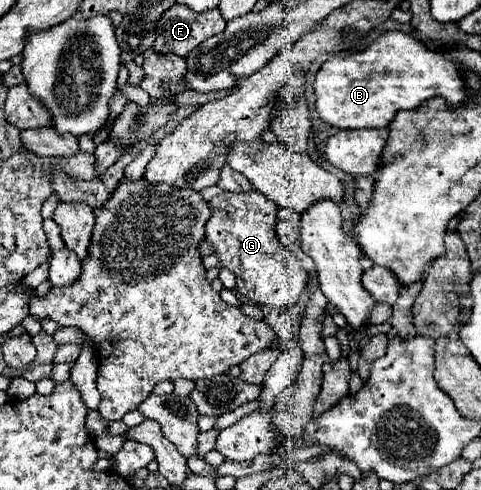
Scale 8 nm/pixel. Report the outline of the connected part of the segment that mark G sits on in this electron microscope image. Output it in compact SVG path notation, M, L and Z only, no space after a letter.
M251 191L247 195L237 193L221 193L211 199L211 219L205 225L205 239L215 245L215 255L219 257L221 267L229 269L237 277L239 293L245 295L245 299L253 305L267 305L267 307L291 307L297 303L299 295L303 293L307 285L307 271L301 267L301 261L281 245L277 233L275 233L275 221L277 221L277 205L271 199L265 199L265 195Z

